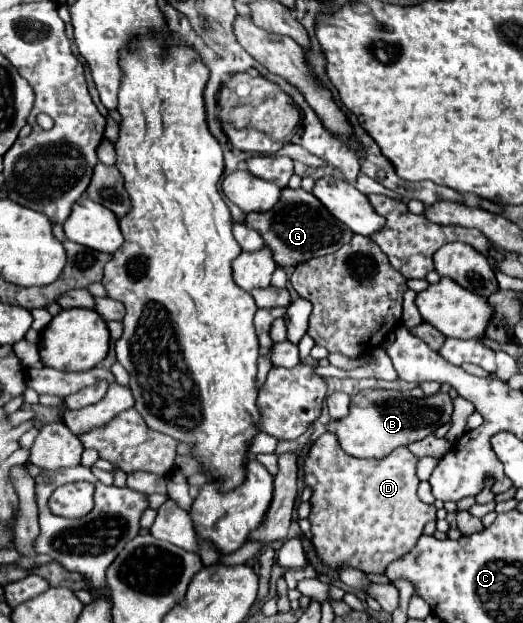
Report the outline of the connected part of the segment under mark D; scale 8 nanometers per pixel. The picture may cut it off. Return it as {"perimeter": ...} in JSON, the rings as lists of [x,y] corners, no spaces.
{"perimeter":[[[323,434],[319,440],[311,444],[309,456],[305,460],[305,484],[313,488],[311,498],[311,544],[319,560],[333,572],[341,566],[357,568],[365,574],[385,572],[389,562],[397,560],[401,554],[407,554],[417,538],[423,534],[423,526],[435,518],[435,506],[427,506],[417,498],[420,483],[416,474],[417,458],[407,448],[397,448],[389,456],[381,460],[363,460],[343,454],[341,446],[337,446],[335,434]]]}

